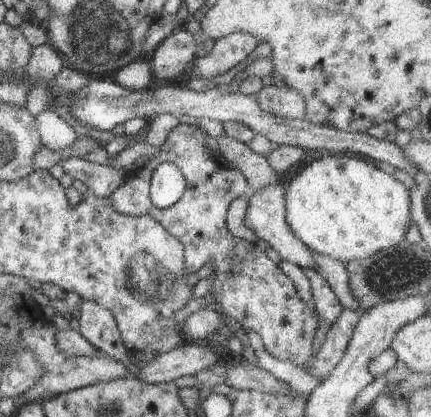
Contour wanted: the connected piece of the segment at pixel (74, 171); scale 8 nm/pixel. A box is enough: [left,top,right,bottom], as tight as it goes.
[60,157,126,198]

